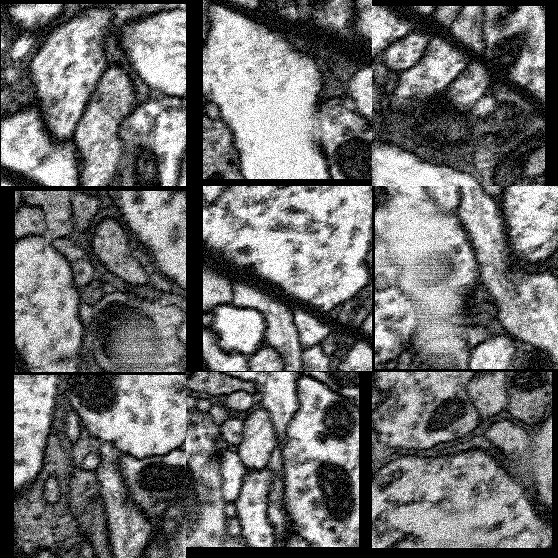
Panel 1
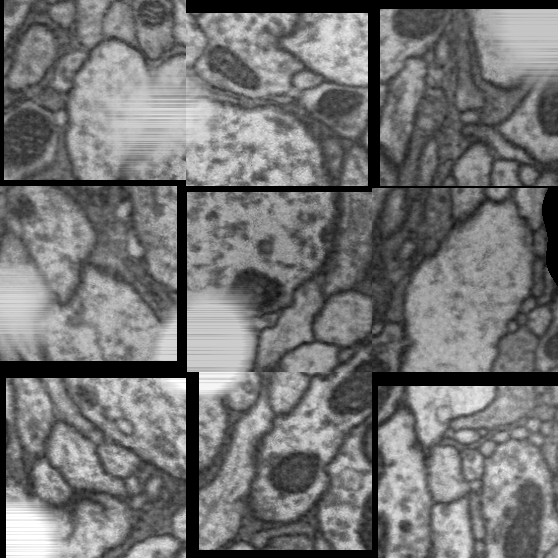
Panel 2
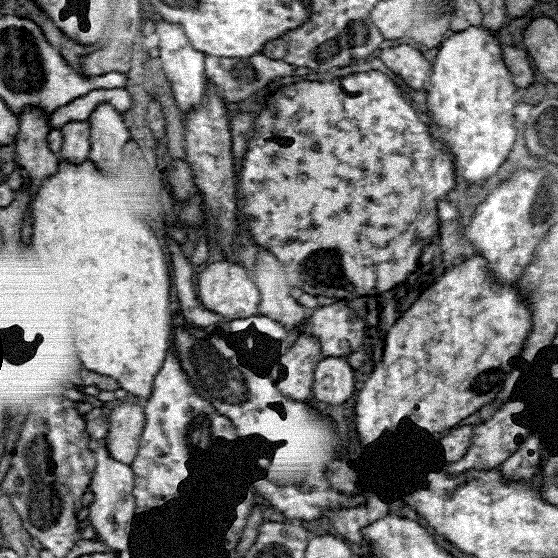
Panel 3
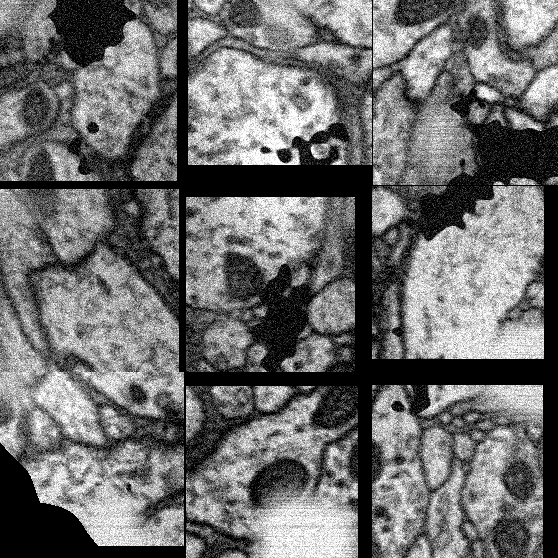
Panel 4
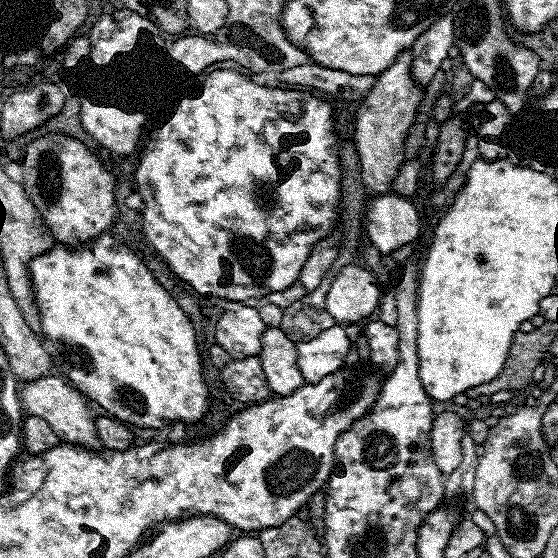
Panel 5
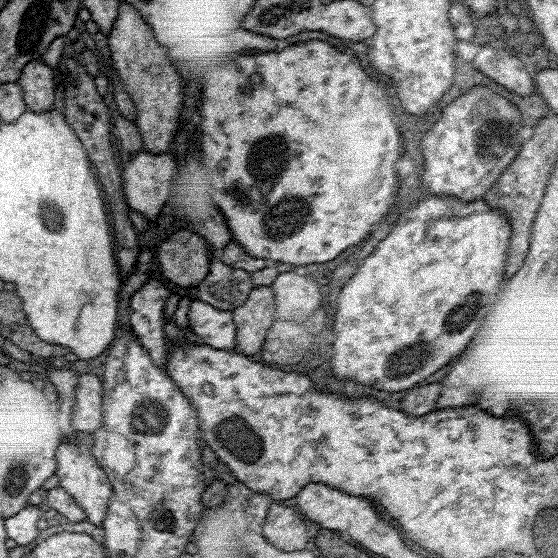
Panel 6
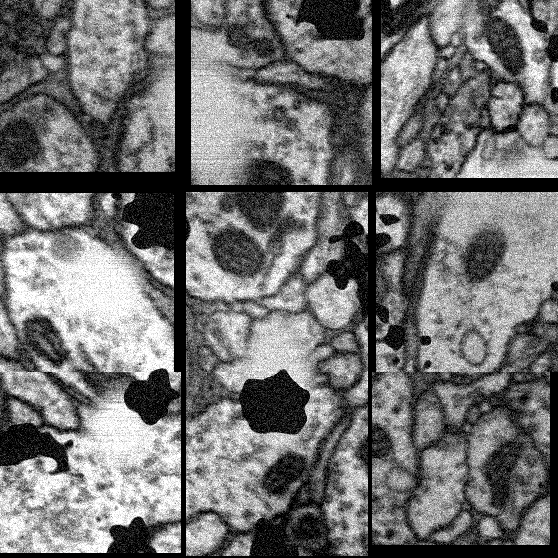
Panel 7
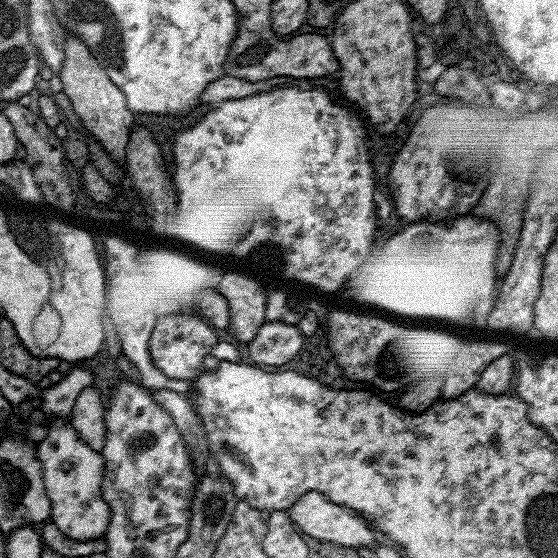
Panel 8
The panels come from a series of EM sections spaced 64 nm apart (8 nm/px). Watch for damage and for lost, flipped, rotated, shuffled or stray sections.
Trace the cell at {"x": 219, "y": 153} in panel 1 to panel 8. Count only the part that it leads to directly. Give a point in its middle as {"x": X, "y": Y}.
{"x": 4, "y": 346}

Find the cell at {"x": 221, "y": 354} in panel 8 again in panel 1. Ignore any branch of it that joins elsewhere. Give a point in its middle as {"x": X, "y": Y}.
{"x": 238, "y": 330}

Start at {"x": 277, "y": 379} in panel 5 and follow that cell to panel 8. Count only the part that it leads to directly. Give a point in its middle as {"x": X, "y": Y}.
{"x": 243, "y": 290}

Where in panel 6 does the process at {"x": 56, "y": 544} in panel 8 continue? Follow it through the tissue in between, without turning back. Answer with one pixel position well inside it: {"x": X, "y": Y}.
{"x": 57, "y": 499}

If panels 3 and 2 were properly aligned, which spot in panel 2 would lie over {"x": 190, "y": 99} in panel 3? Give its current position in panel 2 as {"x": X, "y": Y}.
{"x": 393, "y": 128}

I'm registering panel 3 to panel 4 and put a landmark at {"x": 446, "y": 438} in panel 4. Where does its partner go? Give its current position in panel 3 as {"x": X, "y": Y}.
{"x": 119, "y": 411}

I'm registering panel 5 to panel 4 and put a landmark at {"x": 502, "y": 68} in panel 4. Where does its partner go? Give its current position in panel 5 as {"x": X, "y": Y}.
{"x": 501, "y": 69}

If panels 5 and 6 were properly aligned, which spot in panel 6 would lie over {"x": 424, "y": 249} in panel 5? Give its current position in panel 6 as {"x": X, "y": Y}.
{"x": 108, "y": 213}

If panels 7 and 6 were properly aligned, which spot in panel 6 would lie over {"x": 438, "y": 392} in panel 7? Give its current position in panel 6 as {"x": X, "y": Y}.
{"x": 84, "y": 370}

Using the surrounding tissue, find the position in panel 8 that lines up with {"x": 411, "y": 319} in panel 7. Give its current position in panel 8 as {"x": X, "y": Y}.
{"x": 107, "y": 293}

